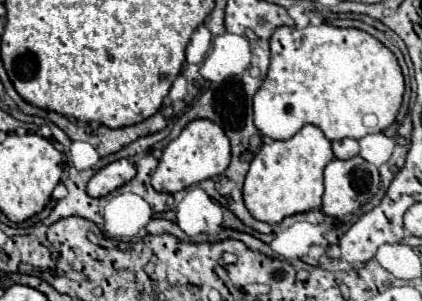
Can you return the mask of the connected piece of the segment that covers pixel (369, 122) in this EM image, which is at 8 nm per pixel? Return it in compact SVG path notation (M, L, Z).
M327 24L307 28L277 28L269 40L271 64L269 72L253 96L255 128L273 140L287 140L295 136L305 124L321 128L327 140L363 138L373 132L383 132L401 108L405 82L397 58L377 38L355 28L333 28Z

